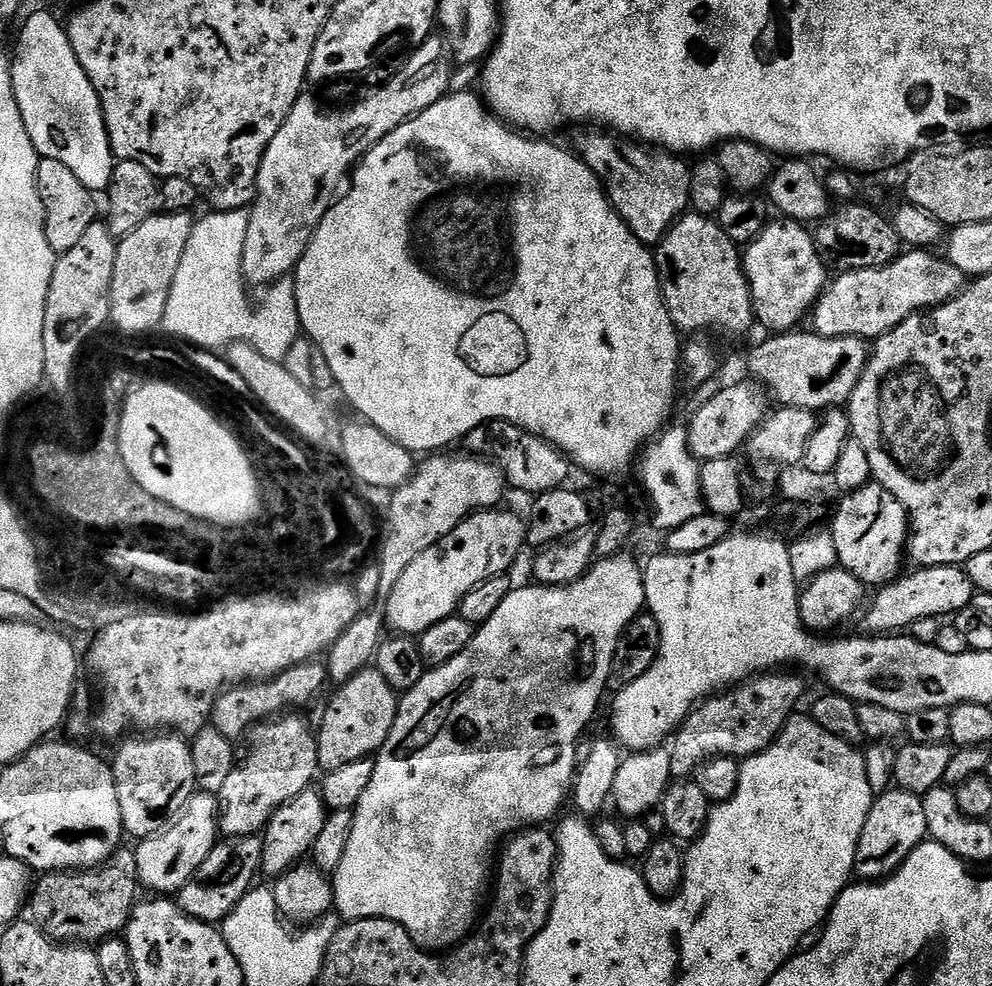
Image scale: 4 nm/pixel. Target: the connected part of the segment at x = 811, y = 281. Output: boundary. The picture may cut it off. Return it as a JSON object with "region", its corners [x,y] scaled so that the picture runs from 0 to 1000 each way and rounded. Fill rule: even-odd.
{"region":[[[782,221],[772,226],[765,239],[749,253],[750,277],[758,299],[758,318],[763,330],[766,329],[778,339],[797,337],[811,328],[813,322],[823,311],[827,299],[831,297],[837,280],[831,271],[829,262],[823,256],[820,236],[809,227],[793,221]]]}

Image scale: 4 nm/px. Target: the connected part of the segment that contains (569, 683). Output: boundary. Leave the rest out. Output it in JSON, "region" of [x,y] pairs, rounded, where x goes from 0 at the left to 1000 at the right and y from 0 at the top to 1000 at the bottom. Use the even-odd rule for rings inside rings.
{"region":[[[631,563],[602,567],[589,584],[577,592],[517,595],[515,602],[506,610],[506,615],[502,615],[502,619],[494,623],[490,632],[481,636],[474,655],[470,655],[470,659],[466,659],[462,667],[454,667],[454,671],[441,677],[431,677],[421,696],[417,696],[402,707],[393,748],[389,748],[389,753],[378,768],[377,789],[373,789],[369,805],[365,805],[365,809],[359,814],[349,866],[345,866],[345,874],[334,889],[335,906],[339,912],[337,921],[348,934],[401,935],[411,944],[413,951],[422,961],[436,968],[461,960],[477,944],[486,925],[483,913],[487,911],[488,904],[490,909],[498,888],[502,861],[513,849],[525,842],[551,837],[553,835],[551,832],[568,817],[569,811],[571,815],[574,810],[577,792],[583,782],[581,754],[584,753],[585,745],[592,740],[593,732],[600,728],[601,717],[604,716],[609,702],[611,703],[615,675],[623,659],[623,647],[627,647],[631,635],[635,635],[637,628],[646,624],[651,617],[646,573],[644,571],[641,573]]]}

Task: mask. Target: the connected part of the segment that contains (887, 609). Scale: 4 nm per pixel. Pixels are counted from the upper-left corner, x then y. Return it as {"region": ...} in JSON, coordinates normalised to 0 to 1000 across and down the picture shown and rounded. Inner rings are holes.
{"region":[[[963,572],[954,574],[942,574],[941,576],[923,576],[919,581],[908,583],[899,589],[882,597],[883,605],[878,605],[877,612],[870,618],[871,625],[870,640],[875,643],[907,643],[912,639],[918,638],[925,627],[953,627],[960,625],[963,621],[968,621],[971,617],[975,618],[980,612],[981,604],[984,603],[984,595],[978,590],[975,579],[971,575]]]}

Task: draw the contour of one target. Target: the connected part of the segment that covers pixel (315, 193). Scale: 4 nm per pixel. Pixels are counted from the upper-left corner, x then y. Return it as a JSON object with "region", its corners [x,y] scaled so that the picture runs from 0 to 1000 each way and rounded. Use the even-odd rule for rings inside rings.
{"region":[[[447,35],[432,37],[430,43],[422,46],[412,57],[415,58],[408,63],[407,70],[388,89],[373,94],[368,101],[363,101],[352,110],[330,114],[317,98],[310,97],[311,95],[302,96],[300,103],[296,103],[288,124],[284,124],[280,136],[272,140],[272,148],[268,148],[268,156],[264,156],[260,172],[258,201],[254,204],[250,215],[244,262],[246,282],[251,289],[273,290],[278,285],[287,283],[306,261],[320,229],[325,225],[327,218],[335,212],[341,196],[348,190],[349,184],[354,180],[359,167],[366,162],[367,157],[378,146],[385,144],[389,136],[401,132],[401,128],[405,128],[410,122],[416,122],[418,118],[425,116],[425,112],[438,108],[438,103],[453,96],[452,84],[456,81],[458,58],[454,52],[453,42]]]}

